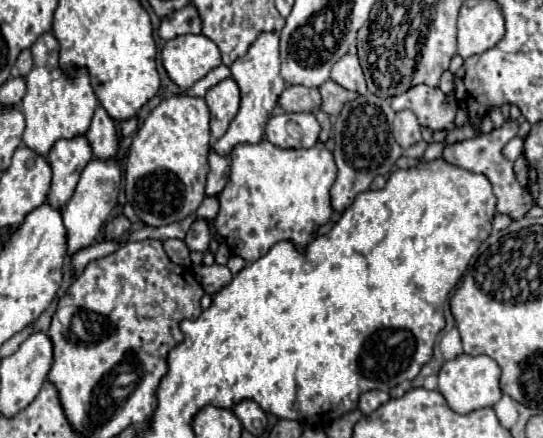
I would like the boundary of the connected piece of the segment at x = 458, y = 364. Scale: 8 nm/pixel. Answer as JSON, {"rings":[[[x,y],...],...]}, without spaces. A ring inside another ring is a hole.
{"rings":[[[458,355],[446,361],[438,373],[440,393],[444,395],[448,405],[460,415],[466,415],[484,407],[494,407],[502,397],[498,383],[500,383],[500,367],[488,355],[476,355],[476,357]]]}

